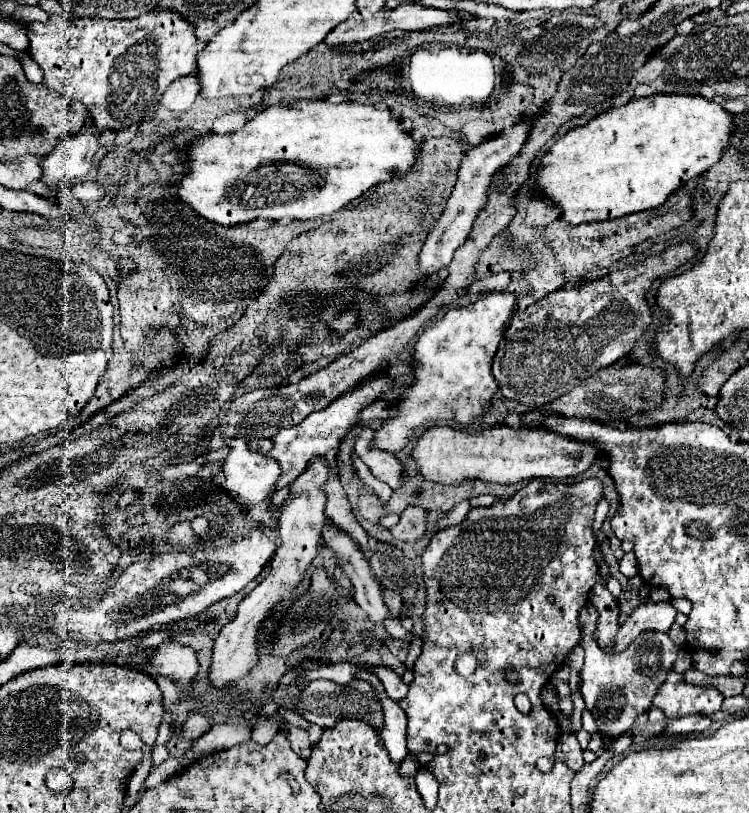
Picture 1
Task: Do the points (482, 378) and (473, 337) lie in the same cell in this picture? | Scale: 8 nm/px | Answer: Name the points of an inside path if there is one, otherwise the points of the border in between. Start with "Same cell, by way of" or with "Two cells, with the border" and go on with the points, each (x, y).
Same cell, by way of (472, 351)

